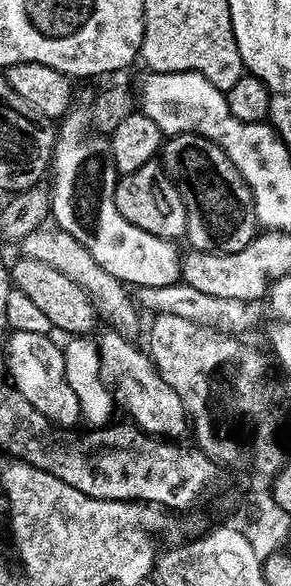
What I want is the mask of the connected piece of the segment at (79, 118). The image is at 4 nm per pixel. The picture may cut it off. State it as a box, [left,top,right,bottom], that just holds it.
[49,110,181,289]

